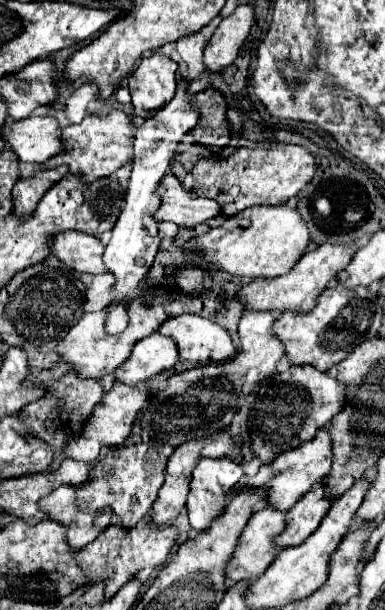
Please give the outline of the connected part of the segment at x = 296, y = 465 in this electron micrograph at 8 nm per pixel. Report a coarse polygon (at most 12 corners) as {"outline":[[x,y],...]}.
{"outline":[[330,432],[244,476],[268,508],[290,510],[332,466]]}

